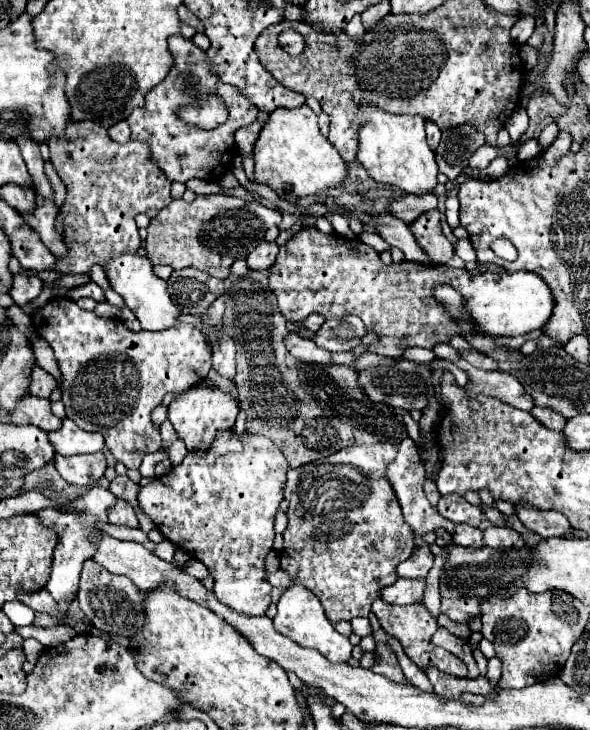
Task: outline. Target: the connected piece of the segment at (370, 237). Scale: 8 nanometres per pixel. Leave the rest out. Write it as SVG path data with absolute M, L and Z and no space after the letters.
M362 233L360 239L362 239L366 245L370 245L372 249L376 249L378 253L382 253L382 251L386 251L386 249L390 247L378 233Z

